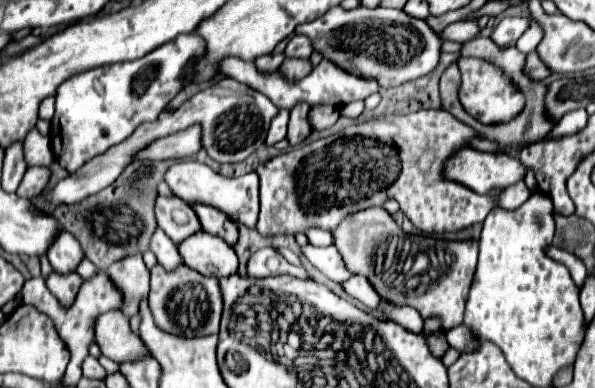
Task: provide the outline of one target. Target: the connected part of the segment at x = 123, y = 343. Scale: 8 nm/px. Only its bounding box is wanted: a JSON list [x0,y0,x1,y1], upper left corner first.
[93,310,147,364]

